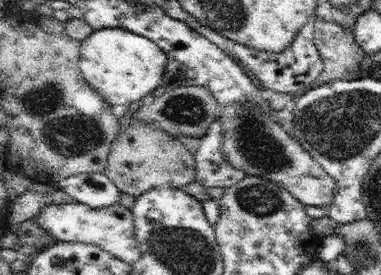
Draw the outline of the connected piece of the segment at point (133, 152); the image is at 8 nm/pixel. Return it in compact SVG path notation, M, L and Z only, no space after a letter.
M133 118L123 134L119 133L113 140L107 161L104 174L127 195L141 195L147 190L165 185L184 189L185 185L196 181L196 158L189 153L184 143L136 118Z

